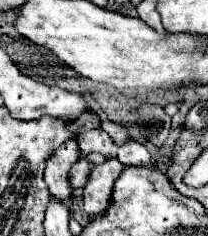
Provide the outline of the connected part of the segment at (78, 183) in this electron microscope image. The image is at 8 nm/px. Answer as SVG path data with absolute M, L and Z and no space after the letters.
M85 157L79 159L79 161L71 167L71 171L69 171L69 185L73 185L73 189L83 187L85 181L87 181L87 177L89 177L89 169L91 169L91 163L89 163Z

